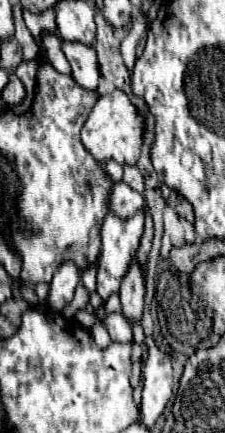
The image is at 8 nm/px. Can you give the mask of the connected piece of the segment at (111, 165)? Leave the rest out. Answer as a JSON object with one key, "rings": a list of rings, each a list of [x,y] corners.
{"rings":[[[106,162],[104,164],[104,174],[106,178],[110,178],[112,182],[120,182],[122,180],[122,166],[116,162]]]}

